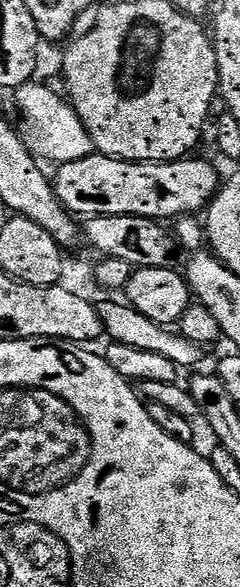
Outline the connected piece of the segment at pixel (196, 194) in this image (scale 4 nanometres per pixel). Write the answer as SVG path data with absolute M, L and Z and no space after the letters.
M95 154L88 158L80 158L76 162L68 162L57 169L58 180L56 176L56 191L58 193L58 200L78 218L93 218L96 216L143 216L144 218L152 218L153 220L163 222L169 221L169 216L174 216L173 218L186 218L191 214L198 214L194 212L200 211L199 213L201 213L203 210L209 209L211 201L220 192L220 179L218 180L217 170L206 160L194 159L183 158L169 162L143 162L141 160L118 160L114 156L103 156L101 154Z

